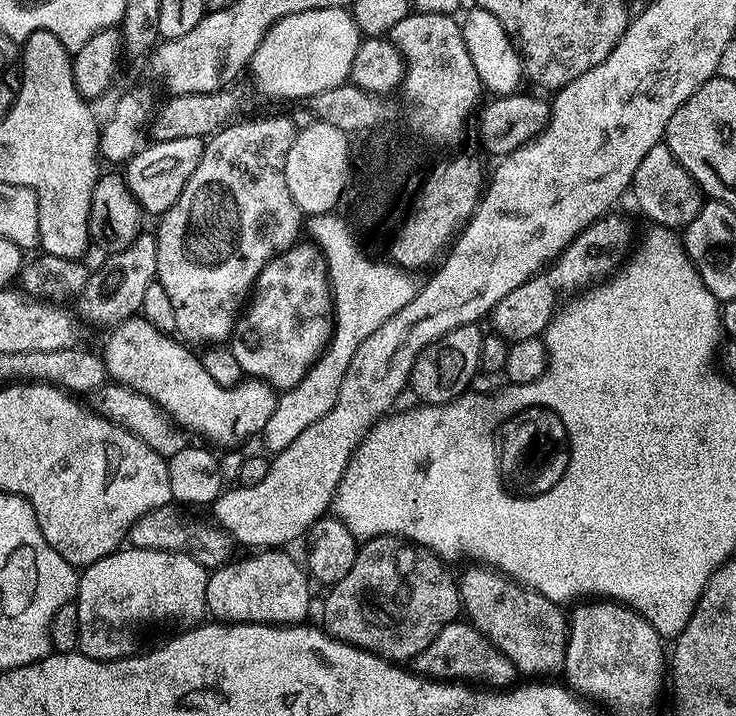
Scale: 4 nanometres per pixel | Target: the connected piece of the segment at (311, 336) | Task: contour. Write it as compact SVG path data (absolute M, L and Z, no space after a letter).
M298 242L275 256L256 280L246 311L236 322L230 347L245 375L263 380L277 391L288 391L302 380L328 347L335 327L331 280L323 249L312 242Z

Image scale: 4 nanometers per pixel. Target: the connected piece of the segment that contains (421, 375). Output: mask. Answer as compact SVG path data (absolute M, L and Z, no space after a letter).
M463 324L454 330L450 330L446 334L442 334L440 338L434 342L430 342L430 346L426 346L422 350L422 354L418 354L418 358L412 367L412 375L410 377L410 392L417 396L417 401L426 404L442 404L448 403L452 399L458 398L464 392L469 391L471 382L480 372L480 351L482 350L482 332L476 324Z

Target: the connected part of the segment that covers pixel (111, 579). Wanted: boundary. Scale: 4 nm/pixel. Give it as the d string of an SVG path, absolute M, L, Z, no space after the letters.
M129 547L128 552L117 550L106 558L83 569L78 576L75 603L79 607L79 651L95 660L122 660L133 655L140 644L140 632L159 624L180 624L181 629L195 628L205 619L206 582L210 572L185 552L163 552Z

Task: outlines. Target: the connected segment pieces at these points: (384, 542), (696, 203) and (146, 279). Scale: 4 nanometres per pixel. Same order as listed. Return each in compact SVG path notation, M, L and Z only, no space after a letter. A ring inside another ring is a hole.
M373 536L365 539L356 549L354 566L350 574L327 589L323 597L326 604L326 622L323 631L334 640L352 644L373 652L389 662L412 662L446 626L457 623L462 612L460 585L457 577L447 572L445 561L423 548L398 536Z
M663 142L650 146L646 158L642 158L638 170L634 170L630 196L636 199L637 206L655 225L673 230L683 230L690 222L694 222L706 199L696 179L680 165L678 158L674 158L672 151Z
M141 231L138 239L129 248L124 248L115 254L105 255L103 258L105 259L104 268L89 275L86 290L82 290L74 307L80 311L80 316L86 323L93 324L96 328L106 327L105 329L107 329L109 326L123 324L124 321L133 319L140 312L142 297L146 295L147 288L157 283L158 246L156 237L151 231ZM112 272L120 272L121 284L113 292L107 292L100 280L110 279Z

